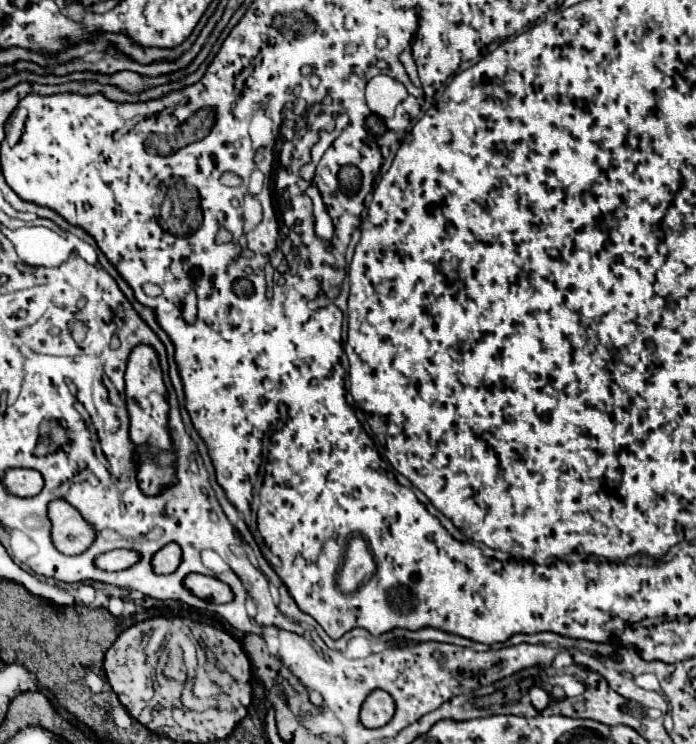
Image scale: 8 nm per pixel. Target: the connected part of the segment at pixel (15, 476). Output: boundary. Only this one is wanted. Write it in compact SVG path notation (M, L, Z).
M12 468L4 476L4 484L8 492L14 496L36 496L44 488L44 478L40 472L30 468Z

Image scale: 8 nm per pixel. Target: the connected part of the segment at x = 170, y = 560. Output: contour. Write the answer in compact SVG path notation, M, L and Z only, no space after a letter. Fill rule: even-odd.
M166 544L152 560L156 574L172 574L182 564L182 548L178 544Z

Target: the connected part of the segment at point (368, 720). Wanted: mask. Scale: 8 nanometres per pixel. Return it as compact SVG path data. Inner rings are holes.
M374 690L364 702L364 708L360 710L360 720L366 728L380 728L392 720L394 712L396 704L392 696L384 690Z

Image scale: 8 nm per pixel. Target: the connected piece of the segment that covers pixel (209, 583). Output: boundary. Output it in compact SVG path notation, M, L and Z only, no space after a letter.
M192 574L192 576L188 576L184 580L184 584L196 596L200 596L204 600L214 600L216 604L226 604L226 602L232 602L234 600L234 594L232 594L230 586L224 584L222 580L214 578L214 576Z

